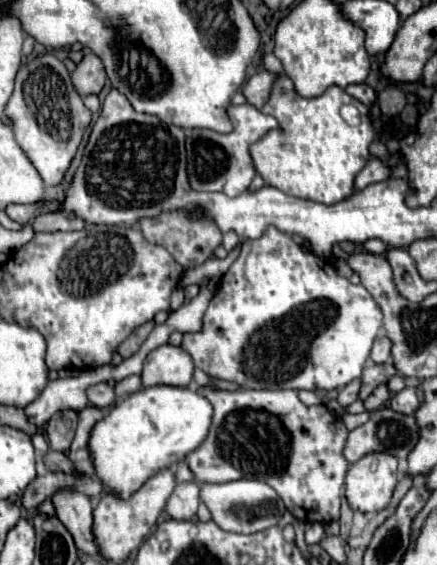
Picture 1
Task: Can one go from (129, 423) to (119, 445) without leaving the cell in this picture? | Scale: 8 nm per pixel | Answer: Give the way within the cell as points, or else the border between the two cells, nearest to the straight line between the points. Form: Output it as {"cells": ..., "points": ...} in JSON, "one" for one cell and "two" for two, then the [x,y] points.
{"cells":"one","points":[[120,434]]}

